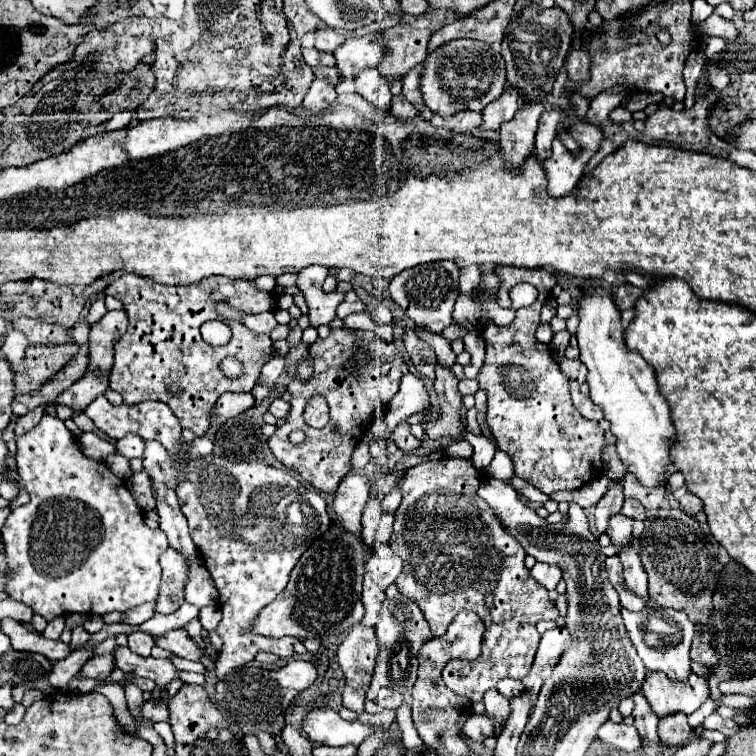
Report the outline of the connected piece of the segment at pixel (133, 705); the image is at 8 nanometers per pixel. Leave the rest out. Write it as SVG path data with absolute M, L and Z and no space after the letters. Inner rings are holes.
M132 673L126 674L126 685L125 685L125 699L127 702L128 709L130 714L133 717L136 717L140 713L140 707L142 707L142 691L136 687L136 683L132 681Z

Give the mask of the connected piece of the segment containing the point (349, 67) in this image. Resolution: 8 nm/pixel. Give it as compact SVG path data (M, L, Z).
M368 33L360 39L348 39L334 51L336 67L342 81L352 81L362 69L376 67L382 59L382 43L378 33Z

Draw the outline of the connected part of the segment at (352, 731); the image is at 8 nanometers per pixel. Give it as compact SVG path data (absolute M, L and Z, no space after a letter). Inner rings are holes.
M312 707L302 719L302 731L308 735L312 743L328 745L328 747L342 747L342 745L360 745L370 733L372 727L362 721L344 721L338 711L332 707Z

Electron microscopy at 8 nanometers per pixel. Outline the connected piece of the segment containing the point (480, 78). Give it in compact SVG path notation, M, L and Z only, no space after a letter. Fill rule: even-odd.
M456 39L452 43L444 43L442 53L434 51L428 55L420 89L424 103L432 109L432 113L440 117L452 117L466 109L482 113L488 103L496 101L502 95L504 83L504 59L496 45L472 39Z

